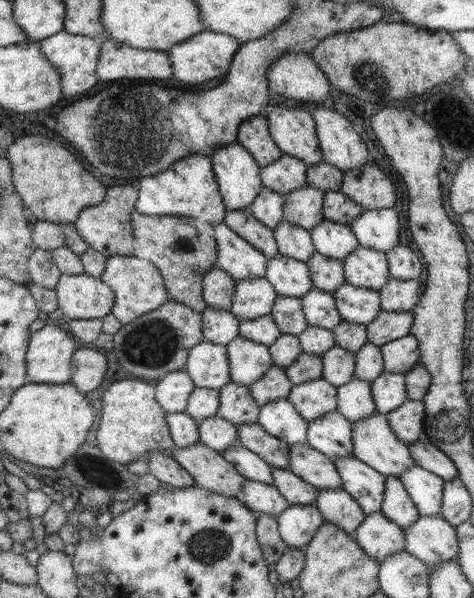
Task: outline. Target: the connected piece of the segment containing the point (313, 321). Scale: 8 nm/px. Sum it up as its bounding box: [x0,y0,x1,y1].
[301,287,341,330]

